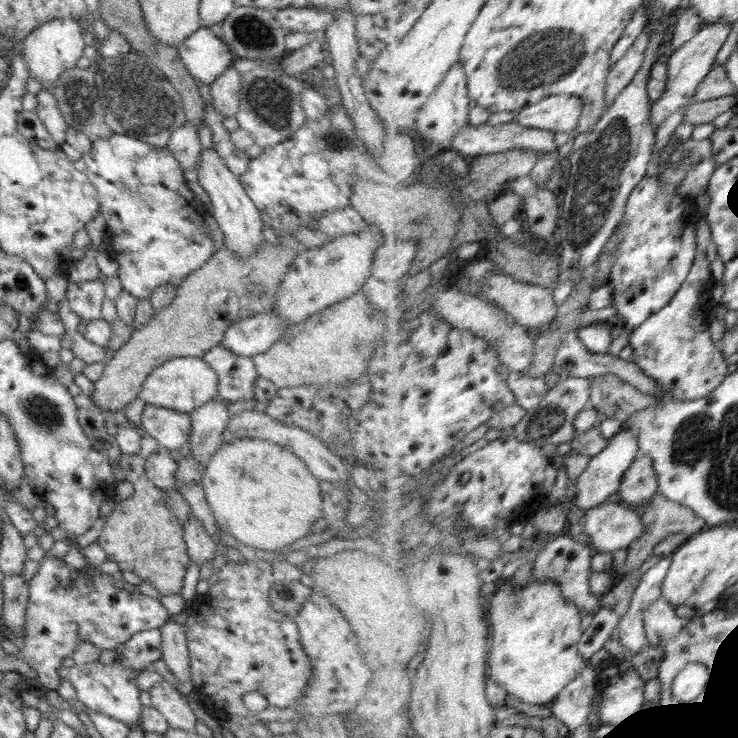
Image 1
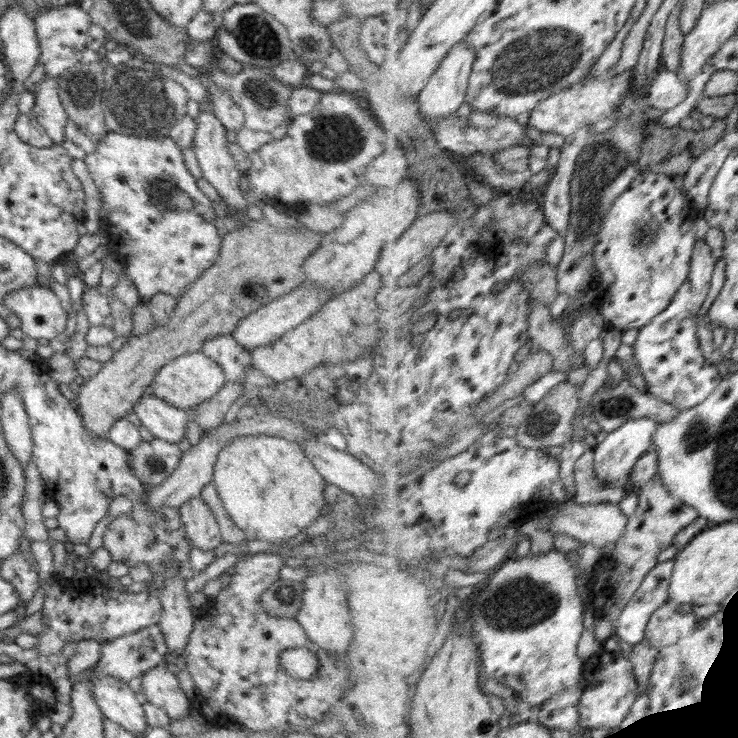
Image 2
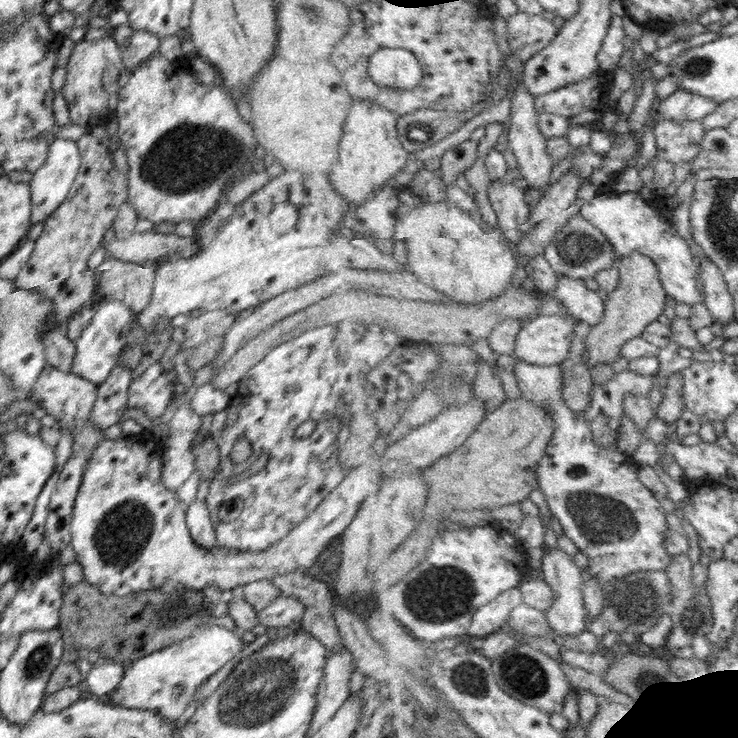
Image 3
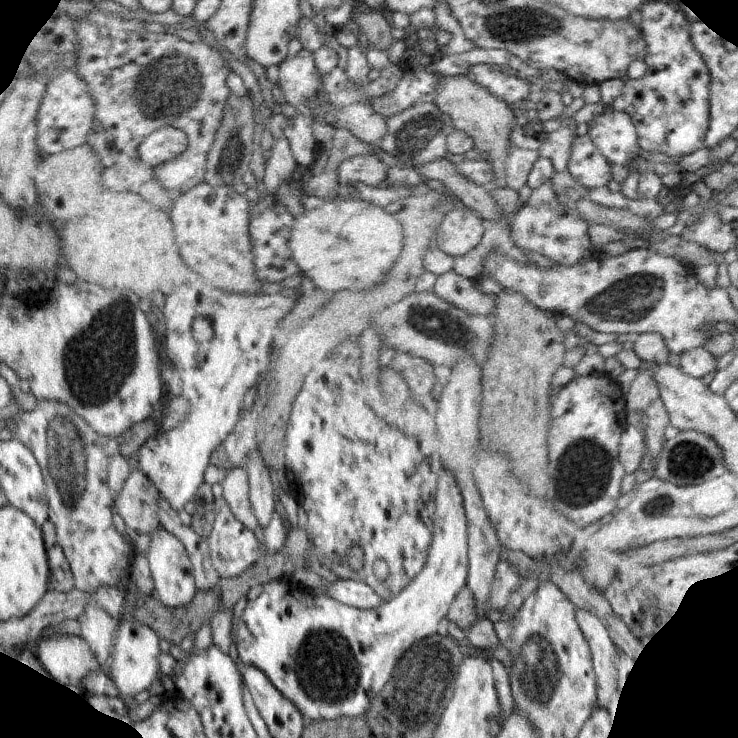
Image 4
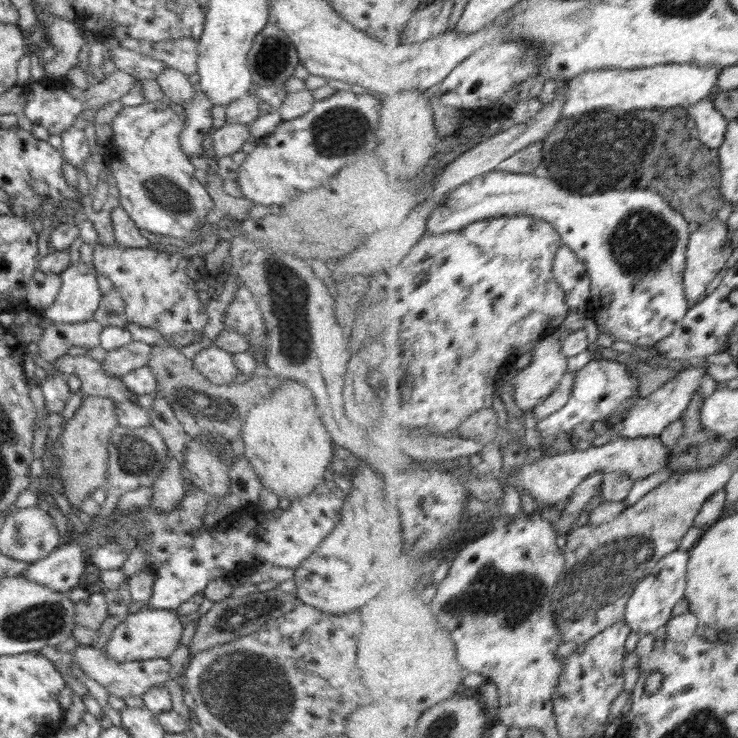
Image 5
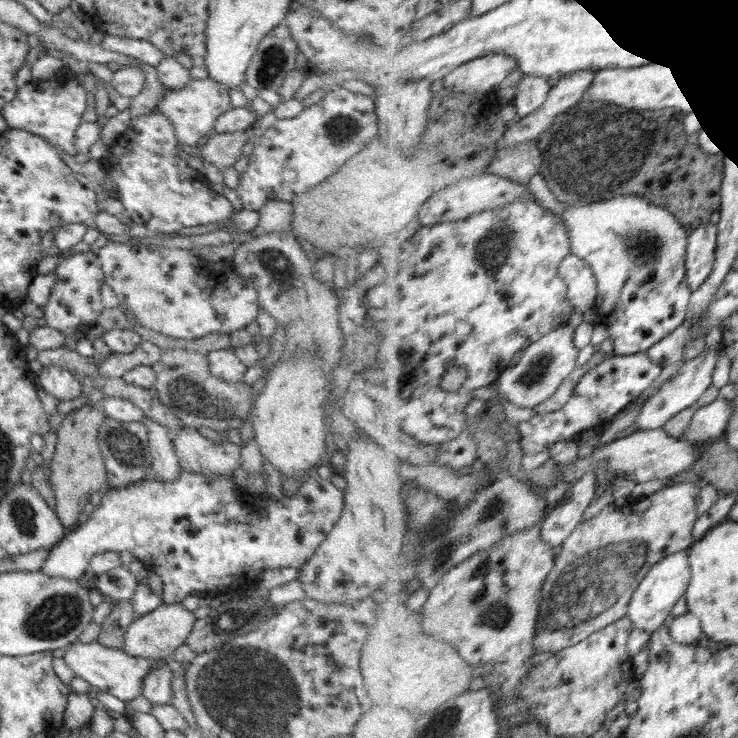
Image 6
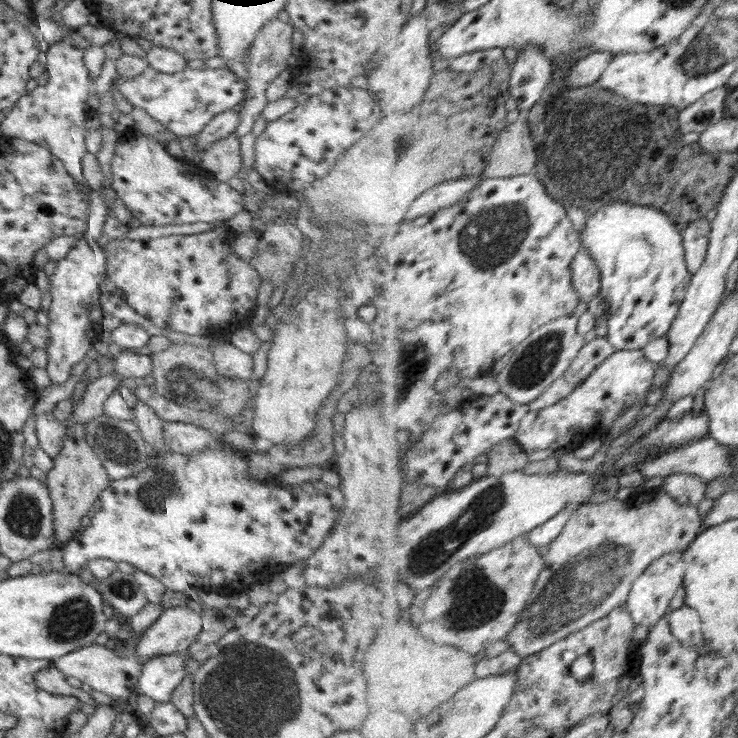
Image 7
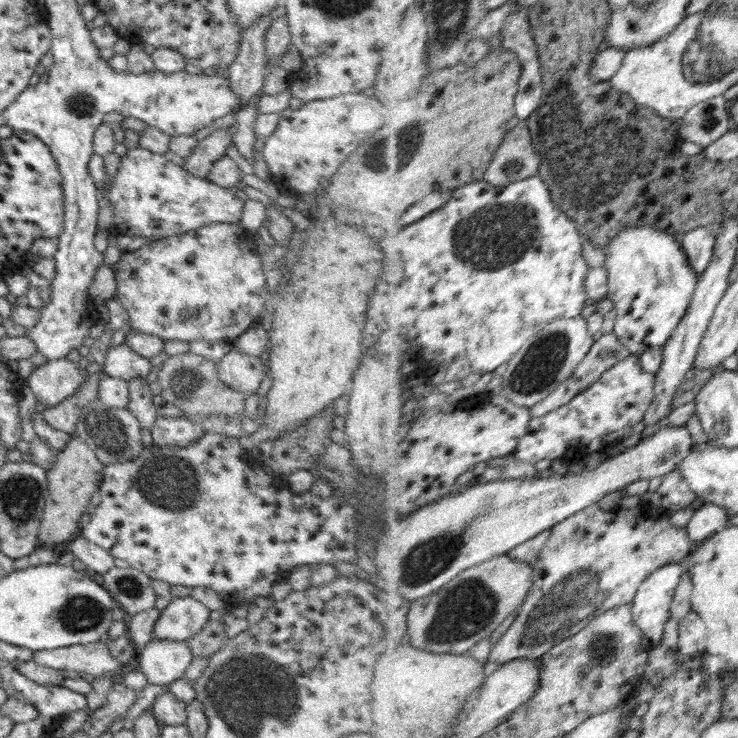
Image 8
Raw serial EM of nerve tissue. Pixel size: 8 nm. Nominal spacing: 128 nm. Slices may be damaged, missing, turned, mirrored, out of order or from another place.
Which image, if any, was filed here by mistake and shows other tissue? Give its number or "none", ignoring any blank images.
none

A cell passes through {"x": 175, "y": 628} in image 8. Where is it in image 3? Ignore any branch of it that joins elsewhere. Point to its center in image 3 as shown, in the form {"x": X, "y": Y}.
{"x": 572, "y": 56}

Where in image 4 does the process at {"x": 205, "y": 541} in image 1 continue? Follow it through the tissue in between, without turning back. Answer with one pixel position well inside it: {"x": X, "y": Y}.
{"x": 365, "y": 167}

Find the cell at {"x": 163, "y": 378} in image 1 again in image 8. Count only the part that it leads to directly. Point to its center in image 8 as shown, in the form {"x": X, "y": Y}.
{"x": 243, "y": 373}

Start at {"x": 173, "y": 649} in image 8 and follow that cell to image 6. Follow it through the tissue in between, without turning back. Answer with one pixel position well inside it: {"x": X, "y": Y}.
{"x": 157, "y": 684}

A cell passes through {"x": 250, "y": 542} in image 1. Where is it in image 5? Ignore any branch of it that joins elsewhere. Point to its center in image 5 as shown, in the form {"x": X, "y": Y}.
{"x": 287, "y": 444}

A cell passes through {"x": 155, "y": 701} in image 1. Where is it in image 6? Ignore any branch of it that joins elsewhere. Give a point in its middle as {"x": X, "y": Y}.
{"x": 114, "y": 672}

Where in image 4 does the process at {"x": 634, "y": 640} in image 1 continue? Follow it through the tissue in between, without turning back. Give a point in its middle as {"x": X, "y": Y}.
{"x": 18, "y": 478}

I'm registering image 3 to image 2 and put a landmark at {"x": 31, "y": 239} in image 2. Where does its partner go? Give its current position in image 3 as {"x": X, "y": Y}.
{"x": 728, "y": 452}

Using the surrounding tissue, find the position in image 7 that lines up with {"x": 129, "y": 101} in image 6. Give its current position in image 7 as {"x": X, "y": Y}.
{"x": 127, "y": 95}

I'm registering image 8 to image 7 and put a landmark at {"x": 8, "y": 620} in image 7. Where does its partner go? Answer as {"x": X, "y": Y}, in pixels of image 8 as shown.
{"x": 6, "y": 614}

